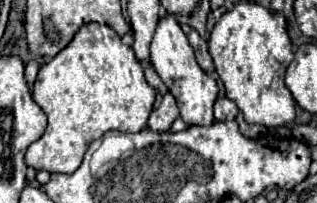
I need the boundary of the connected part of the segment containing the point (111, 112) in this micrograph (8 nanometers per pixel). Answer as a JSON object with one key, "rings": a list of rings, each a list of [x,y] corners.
{"rings":[[[92,22],[82,26],[72,42],[40,68],[32,96],[46,114],[48,126],[28,148],[26,164],[36,170],[74,174],[88,146],[108,130],[138,132],[146,128],[156,90],[146,82],[134,50],[122,44],[110,26]]]}

